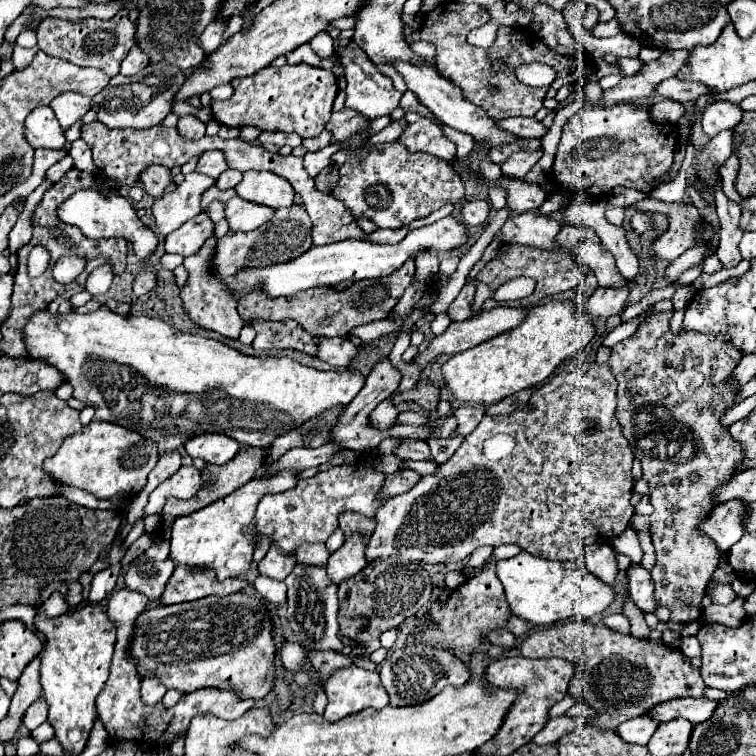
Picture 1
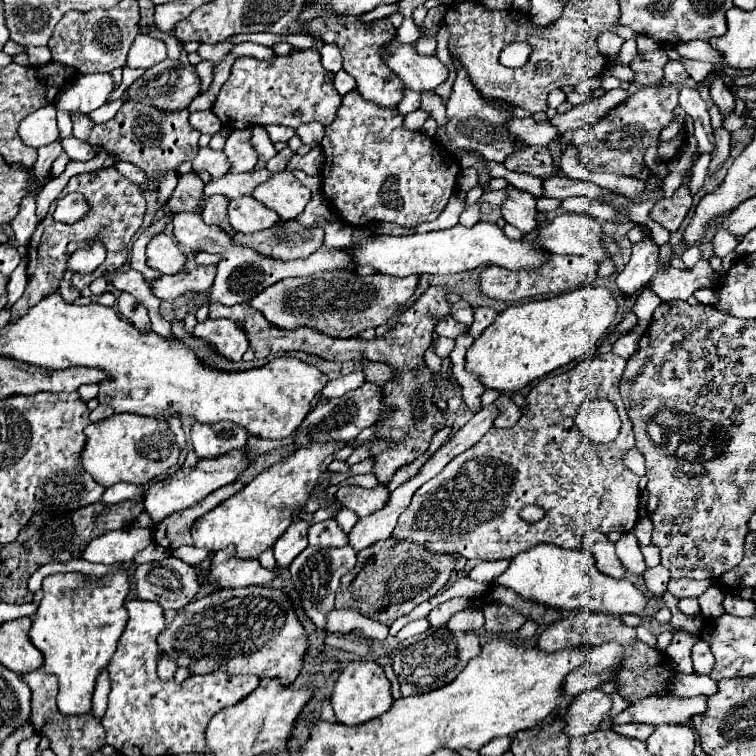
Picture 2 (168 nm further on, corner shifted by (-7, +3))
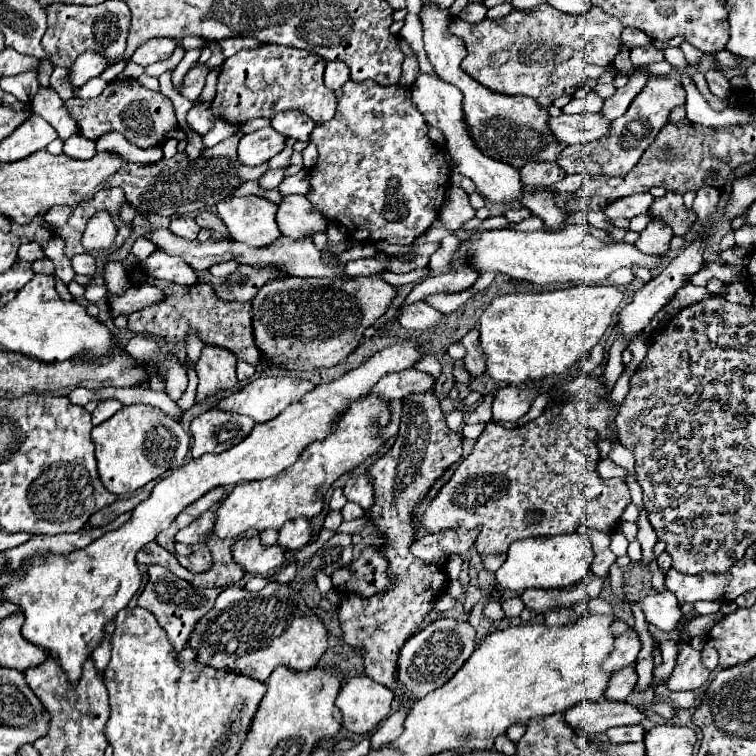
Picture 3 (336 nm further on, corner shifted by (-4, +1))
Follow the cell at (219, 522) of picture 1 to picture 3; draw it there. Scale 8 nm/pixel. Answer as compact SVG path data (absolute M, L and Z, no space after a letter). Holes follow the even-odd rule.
M372 393L366 399L356 401L350 411L336 423L334 433L326 441L312 443L312 447L308 447L292 467L262 481L246 481L236 485L234 491L224 499L222 507L216 511L216 537L236 539L248 529L280 529L290 519L316 517L322 511L324 497L336 479L352 473L356 467L384 451L386 441L380 437L380 429L388 423L390 405L386 399L380 399L376 393Z

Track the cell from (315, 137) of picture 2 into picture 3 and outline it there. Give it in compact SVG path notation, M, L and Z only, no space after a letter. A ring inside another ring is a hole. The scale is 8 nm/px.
M292 109L292 111L276 113L274 119L272 119L272 127L278 133L282 133L286 137L292 137L296 141L308 141L316 123L304 111Z

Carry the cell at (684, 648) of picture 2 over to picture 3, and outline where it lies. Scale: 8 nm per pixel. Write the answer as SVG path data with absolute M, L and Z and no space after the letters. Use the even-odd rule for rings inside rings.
M690 643L682 645L678 661L666 687L670 691L695 690L710 681L711 672L702 665L701 652L690 647Z

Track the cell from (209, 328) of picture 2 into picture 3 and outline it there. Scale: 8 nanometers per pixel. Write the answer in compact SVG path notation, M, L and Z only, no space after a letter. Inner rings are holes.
M204 347L196 363L196 375L200 379L196 403L202 403L236 385L236 357L228 355L228 351L220 351L220 347Z

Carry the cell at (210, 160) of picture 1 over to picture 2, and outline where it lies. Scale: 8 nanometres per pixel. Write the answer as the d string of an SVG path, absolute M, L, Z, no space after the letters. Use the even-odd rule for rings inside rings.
M243 129L243 131L231 131L223 151L229 159L231 165L231 173L247 173L257 165L257 153L249 143L251 139L251 131Z

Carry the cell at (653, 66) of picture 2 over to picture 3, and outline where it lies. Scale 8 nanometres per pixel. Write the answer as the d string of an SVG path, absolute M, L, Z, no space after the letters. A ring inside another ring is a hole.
M644 45L644 47L632 47L630 49L630 59L636 67L644 67L650 63L664 61L664 53L658 51L654 45Z

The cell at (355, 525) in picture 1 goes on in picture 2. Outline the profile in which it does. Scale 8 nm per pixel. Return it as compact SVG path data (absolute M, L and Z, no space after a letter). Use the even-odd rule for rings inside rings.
M341 485L337 491L337 501L341 503L341 507L351 509L357 517L365 517L377 511L379 507L385 505L387 497L389 497L389 489L385 485L379 485L373 489Z

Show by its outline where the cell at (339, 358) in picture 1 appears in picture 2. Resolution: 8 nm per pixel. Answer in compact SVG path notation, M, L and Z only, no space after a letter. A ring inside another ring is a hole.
M367 357L359 359L363 365L363 373L367 381L375 381L377 385L383 385L389 377L393 377L393 369L387 367L385 363L377 363L377 361L369 361Z

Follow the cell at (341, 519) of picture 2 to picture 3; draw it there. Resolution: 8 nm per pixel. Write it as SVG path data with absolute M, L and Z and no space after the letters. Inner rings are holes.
M348 501L348 503L342 507L342 515L344 515L344 521L360 519L360 517L364 517L364 509L362 509L362 507L358 507L356 503Z

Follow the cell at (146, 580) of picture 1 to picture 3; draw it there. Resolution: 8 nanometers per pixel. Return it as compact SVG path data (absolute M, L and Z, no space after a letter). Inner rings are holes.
M156 565L156 567L148 567L148 585L142 591L142 595L138 597L138 605L146 611L150 611L156 621L160 623L160 627L168 633L172 645L176 651L182 651L194 625L212 609L216 597L222 593L222 587L214 587L214 589L198 589L192 587L188 581L172 575L172 571Z

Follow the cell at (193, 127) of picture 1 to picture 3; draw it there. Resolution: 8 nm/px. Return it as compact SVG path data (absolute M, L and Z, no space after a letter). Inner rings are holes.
M196 103L190 111L188 111L188 117L186 117L188 125L192 131L204 135L212 129L212 123L214 123L214 115L210 111L210 103Z

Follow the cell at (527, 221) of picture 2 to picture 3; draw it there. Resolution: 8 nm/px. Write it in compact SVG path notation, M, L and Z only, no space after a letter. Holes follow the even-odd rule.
M420 73L418 79L414 81L414 87L412 87L412 103L422 111L422 115L426 117L426 121L430 125L444 131L446 149L450 151L452 169L466 175L468 179L472 179L476 183L476 191L480 195L484 195L486 199L490 199L494 203L520 199L520 195L524 191L524 187L520 183L520 173L512 165L508 165L504 161L498 161L498 159L492 159L476 147L472 135L468 131L468 125L464 121L462 93L456 87L452 87L450 83L440 81L438 77L430 77L430 75Z

